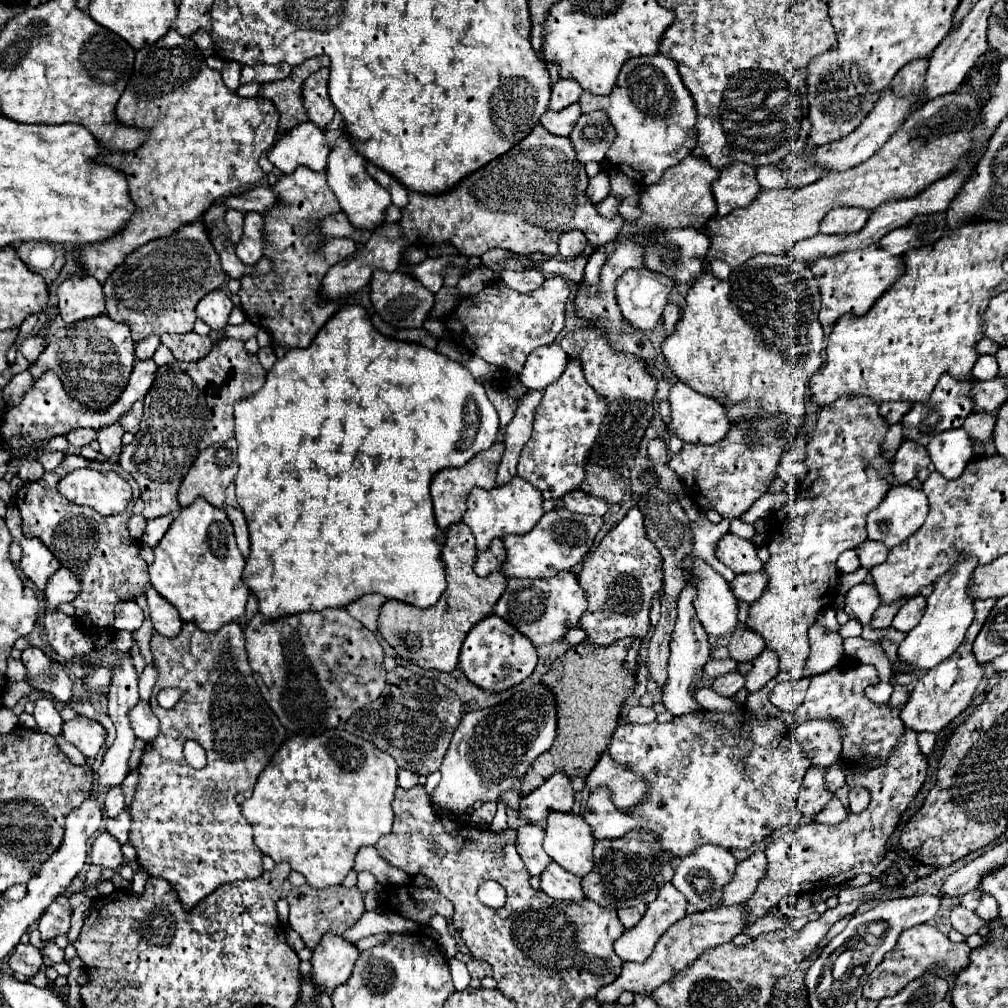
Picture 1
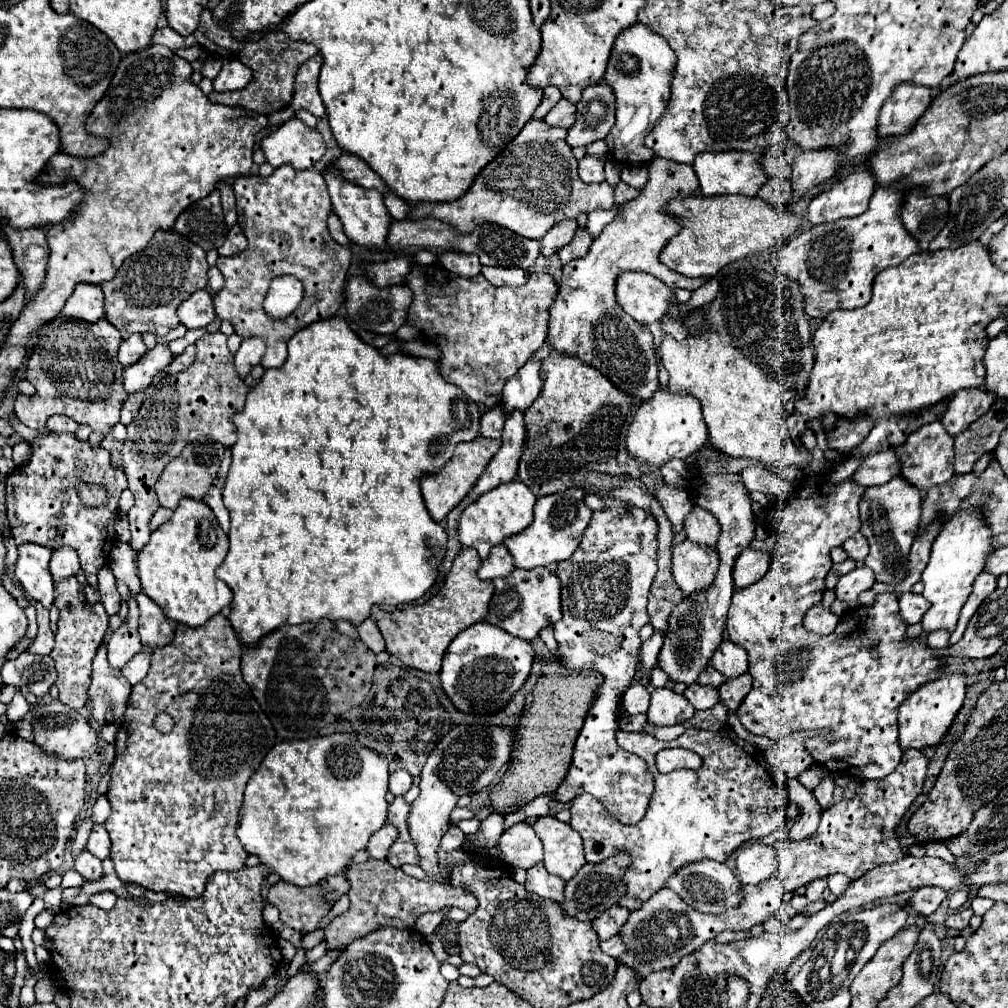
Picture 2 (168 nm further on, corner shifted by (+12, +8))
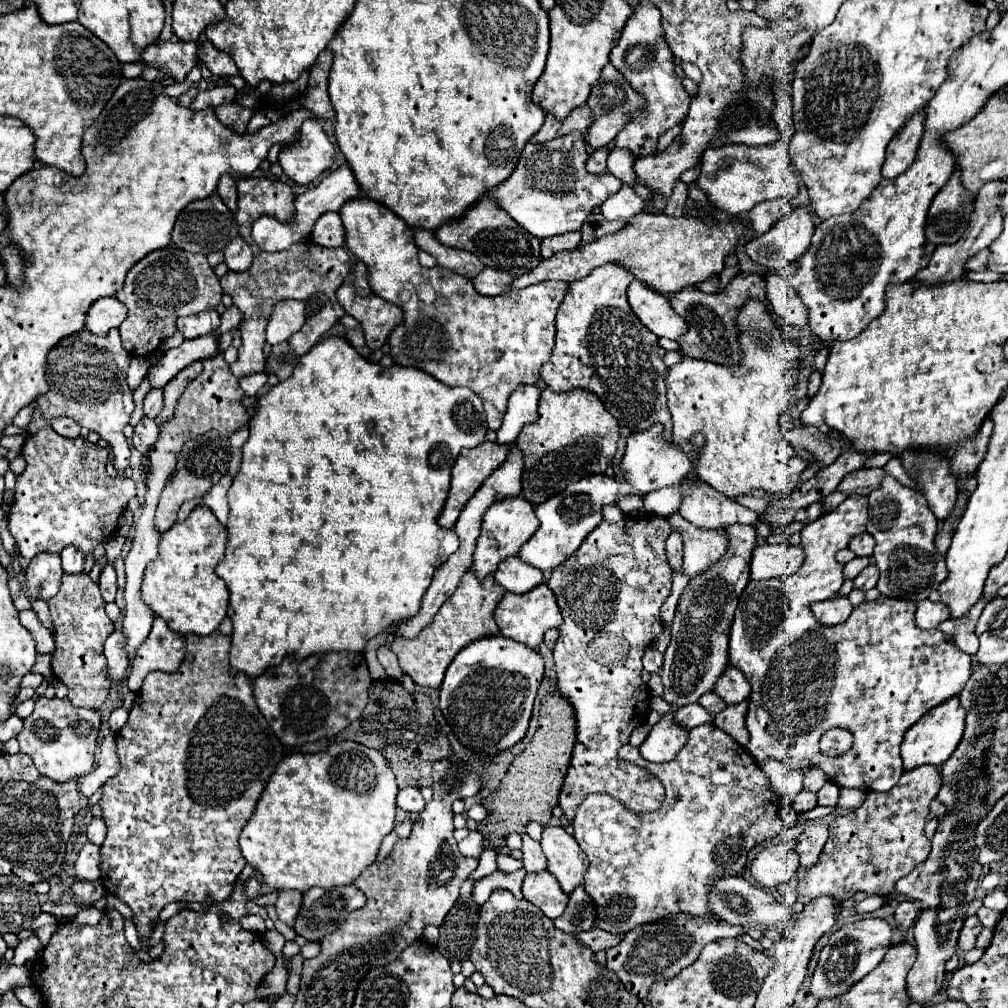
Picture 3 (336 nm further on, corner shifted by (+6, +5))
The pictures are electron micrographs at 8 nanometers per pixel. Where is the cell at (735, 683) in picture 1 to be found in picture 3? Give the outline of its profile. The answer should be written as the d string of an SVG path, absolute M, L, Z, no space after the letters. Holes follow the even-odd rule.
M691 703L691 705L685 705L685 707L679 707L677 709L677 721L681 725L685 725L687 729L691 727L697 727L701 723L709 723L711 721L711 713L705 711L705 707L699 707L699 703Z

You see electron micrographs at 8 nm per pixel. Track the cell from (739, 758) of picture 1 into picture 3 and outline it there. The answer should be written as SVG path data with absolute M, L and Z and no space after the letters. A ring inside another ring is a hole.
M711 723L693 727L689 741L673 761L649 763L633 745L623 745L621 759L637 763L657 775L665 787L665 801L659 811L637 815L615 803L609 795L589 795L577 809L573 819L575 839L581 851L589 857L585 875L585 889L597 903L597 927L625 935L625 931L663 919L677 911L687 911L701 917L713 917L707 909L707 893L715 879L739 875L745 867L747 853L761 841L779 835L783 821L779 809L783 799L773 791L767 775L759 769L757 761L741 747L731 735L713 727Z

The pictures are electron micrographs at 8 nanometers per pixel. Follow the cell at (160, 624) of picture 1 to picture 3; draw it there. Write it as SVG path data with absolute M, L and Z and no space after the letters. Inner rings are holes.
M155 617L153 629L145 643L137 651L137 659L131 665L127 685L131 691L139 691L149 671L177 671L185 657L185 637L171 631L161 617Z

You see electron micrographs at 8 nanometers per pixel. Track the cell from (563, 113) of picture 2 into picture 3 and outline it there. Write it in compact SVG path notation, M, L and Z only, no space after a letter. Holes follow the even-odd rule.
M587 105L575 109L561 125L559 129L559 135L567 135L567 133L573 133L573 131L579 131L579 133L585 133L587 127L589 127L589 121L591 121L591 111Z

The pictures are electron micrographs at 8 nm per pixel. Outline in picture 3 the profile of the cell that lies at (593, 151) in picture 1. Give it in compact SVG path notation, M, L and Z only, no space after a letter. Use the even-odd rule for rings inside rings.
M607 65L603 71L601 71L601 79L599 83L591 89L591 95L589 95L589 101L587 105L591 107L593 111L593 123L589 125L587 133L585 133L585 141L599 149L599 147L605 147L609 145L615 135L623 129L623 125L627 123L629 115L633 115L635 107L641 107L641 97L635 95L635 91L629 87L629 83L625 81L625 77L613 67L613 65Z

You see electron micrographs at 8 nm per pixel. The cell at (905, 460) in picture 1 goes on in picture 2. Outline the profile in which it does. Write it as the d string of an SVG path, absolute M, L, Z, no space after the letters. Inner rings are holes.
M893 450L891 452L877 452L873 456L867 456L861 462L861 466L853 474L853 480L857 484L863 484L865 488L881 486L899 474L899 466L901 464L899 464Z

